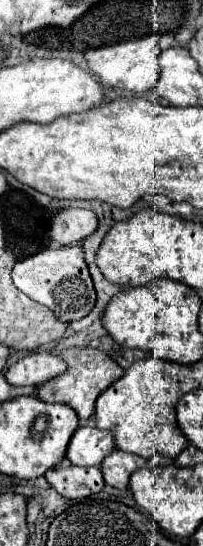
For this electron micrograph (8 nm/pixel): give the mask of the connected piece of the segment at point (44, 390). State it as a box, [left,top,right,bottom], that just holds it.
[37,347,123,421]

